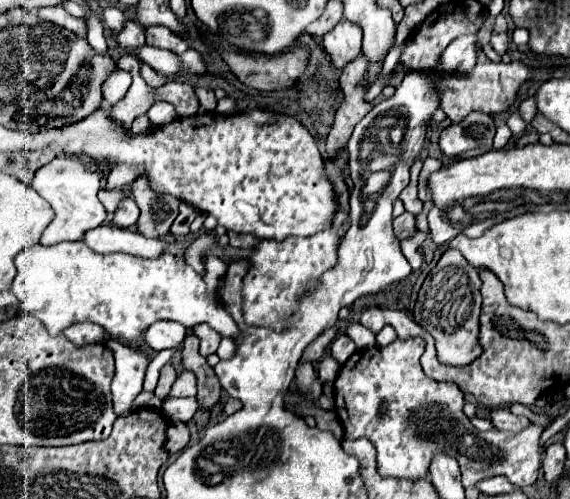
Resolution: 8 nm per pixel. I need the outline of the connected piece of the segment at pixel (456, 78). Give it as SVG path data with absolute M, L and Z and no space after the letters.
M479 48L479 56L477 56L477 64L471 72L467 72L467 76L463 78L461 74L443 74L439 78L439 92L441 92L441 108L445 110L447 118L451 122L459 122L463 120L469 112L479 110L485 114L495 114L495 112L503 112L507 110L513 100L515 100L515 92L519 90L519 86L527 80L527 76L533 72L535 68L513 60L509 64L503 62L491 62L483 50Z

